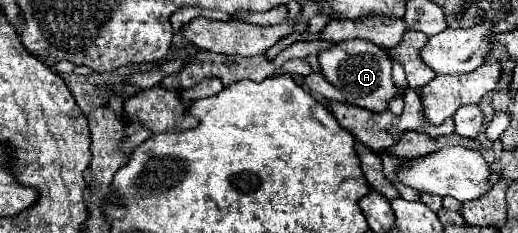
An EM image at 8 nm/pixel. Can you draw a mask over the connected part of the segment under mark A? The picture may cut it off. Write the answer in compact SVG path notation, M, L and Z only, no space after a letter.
M345 40L335 44L331 50L325 50L319 54L319 64L323 70L323 76L343 92L343 96L349 100L349 104L371 110L371 112L385 112L387 102L399 94L399 88L395 86L391 78L391 58L385 52L385 48L377 46L371 40Z

